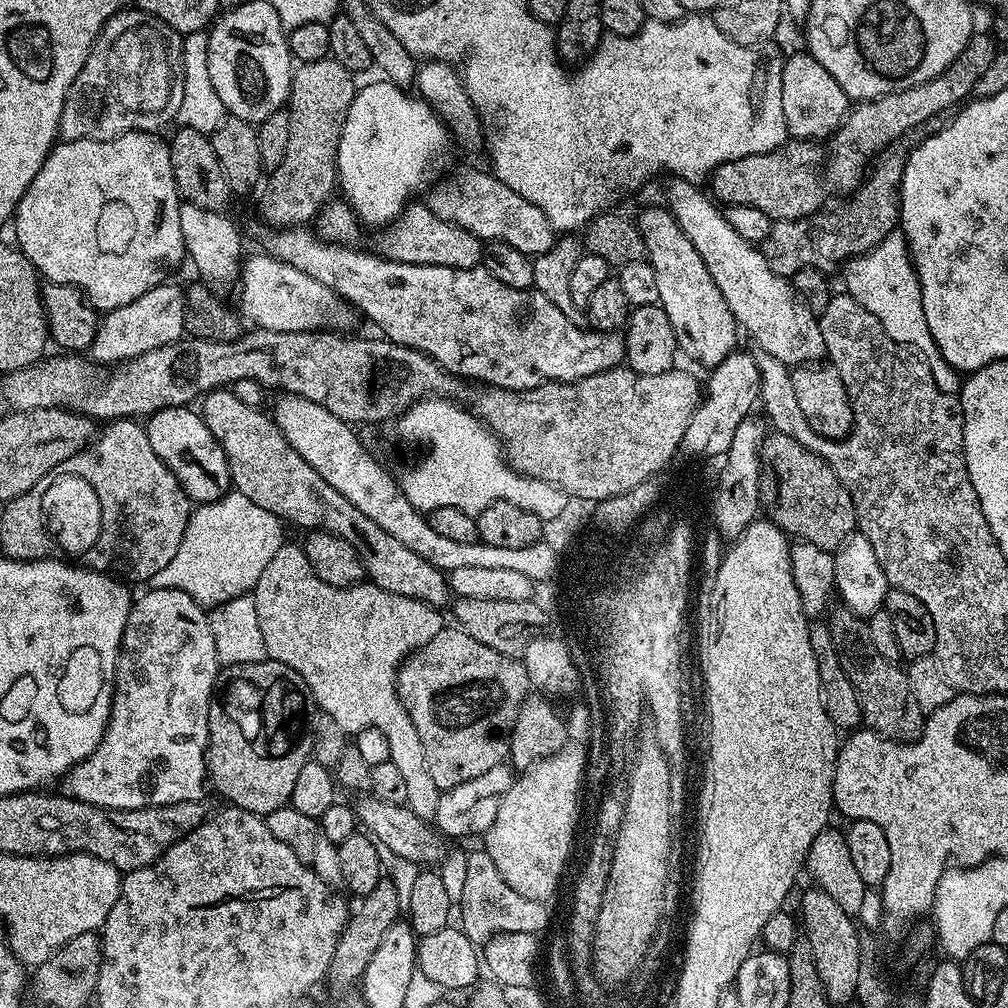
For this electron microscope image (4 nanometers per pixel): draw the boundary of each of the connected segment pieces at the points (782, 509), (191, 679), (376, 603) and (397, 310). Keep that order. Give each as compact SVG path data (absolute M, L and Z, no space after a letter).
M773 431L765 436L764 444L760 447L760 463L762 476L766 481L762 488L763 503L772 511L770 513L772 522L784 529L789 537L797 541L805 540L822 550L835 553L836 549L857 531L856 507L846 486L842 486L838 474L834 474L831 466L818 454L802 446L794 438Z
M149 587L148 593L145 596L137 595L135 597L132 609L128 615L128 621L126 622L126 630L122 634L122 642L120 643L120 660L116 663L116 692L112 695L112 713L108 719L108 728L104 731L104 737L100 745L94 750L94 754L90 754L82 762L78 762L71 768L68 775L63 777L62 788L63 795L71 796L73 800L81 800L84 804L93 804L94 806L102 806L103 808L121 808L122 810L134 810L135 808L161 808L162 806L170 806L171 804L177 804L178 802L190 802L191 800L203 801L204 797L204 784L209 783L208 779L208 719L210 718L210 706L214 699L214 693L218 688L218 677L222 672L222 663L218 656L218 650L215 649L214 634L211 632L211 622L209 620L209 613L205 609L201 608L194 598L190 598L190 594L186 594L182 590L177 588L154 588Z
M291 542L281 544L278 554L274 554L274 558L270 558L270 562L266 562L266 570L262 570L262 578L258 578L258 582L256 583L253 600L254 606L257 607L258 623L261 626L268 652L267 655L271 659L279 660L281 664L284 664L288 668L294 669L304 679L306 686L312 692L319 711L330 714L330 718L334 718L334 722L338 722L338 726L342 726L344 732L355 734L367 728L382 730L382 734L386 734L386 742L390 742L390 760L394 762L394 766L398 766L398 771L405 778L408 808L424 821L435 821L436 807L438 806L442 790L438 786L434 786L434 777L430 775L430 770L426 767L426 750L422 750L422 738L418 738L418 730L414 728L414 722L410 718L410 714L404 709L404 703L401 702L400 696L396 693L396 674L403 661L407 660L416 649L421 648L426 642L430 642L430 638L434 638L434 634L438 634L444 629L446 620L440 617L442 615L441 609L433 608L431 604L427 604L422 600L415 600L410 596L390 594L390 590L382 590L378 585L371 582L361 582L349 588L330 586L330 582L322 582L322 578L316 576L315 570L313 570L306 558L303 547L296 545L295 548Z
M308 226L277 227L265 238L264 244L268 247L265 248L267 255L278 258L290 266L294 266L294 270L302 270L302 274L310 274L310 278L318 278L318 282L322 282L322 286L331 288L341 300L347 302L353 309L361 308L361 310L384 331L381 333L383 333L387 339L392 340L396 344L406 346L407 348L413 348L419 352L424 352L435 362L435 364L440 365L444 371L452 373L453 376L459 376L460 379L465 382L479 382L481 385L489 388L506 388L508 390L533 388L534 386L546 384L553 380L561 380L562 383L569 384L571 380L581 380L587 376L605 372L608 368L615 368L625 359L624 338L619 331L589 330L587 327L585 327L586 329L579 328L579 326L575 324L577 321L571 316L562 314L562 310L558 310L558 306L554 306L554 302L550 302L550 298L546 298L546 294L542 294L532 288L506 286L506 282L498 282L498 278L491 276L482 266L477 266L475 268L426 266L425 264L407 264L406 262L386 260L379 254L367 256L364 252L355 252L352 246L333 244L327 240L321 240L319 235Z

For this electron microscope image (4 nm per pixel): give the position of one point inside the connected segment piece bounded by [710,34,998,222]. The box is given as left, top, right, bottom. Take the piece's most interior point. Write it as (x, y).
(790, 182)

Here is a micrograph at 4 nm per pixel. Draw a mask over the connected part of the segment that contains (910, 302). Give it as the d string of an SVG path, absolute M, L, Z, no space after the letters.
M892 231L881 244L847 261L843 272L846 292L882 322L894 342L911 345L924 354L933 351L930 326L926 326L926 314L922 310L918 274L908 254L908 243L899 231Z

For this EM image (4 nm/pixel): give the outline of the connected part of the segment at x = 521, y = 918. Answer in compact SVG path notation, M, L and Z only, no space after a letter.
M487 850L467 853L466 886L462 888L462 900L458 903L459 923L462 931L471 938L472 943L483 946L498 934L540 934L548 924L549 905L542 900L526 898L518 894L490 858Z

